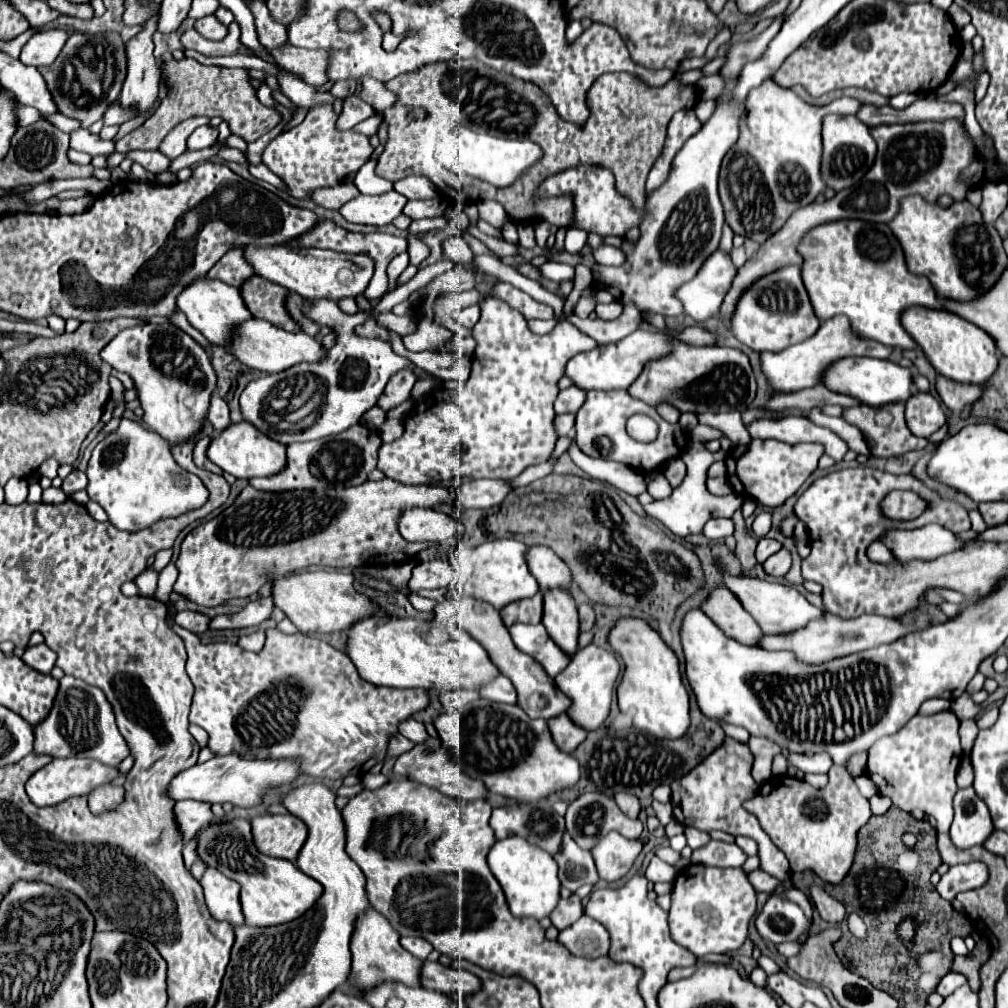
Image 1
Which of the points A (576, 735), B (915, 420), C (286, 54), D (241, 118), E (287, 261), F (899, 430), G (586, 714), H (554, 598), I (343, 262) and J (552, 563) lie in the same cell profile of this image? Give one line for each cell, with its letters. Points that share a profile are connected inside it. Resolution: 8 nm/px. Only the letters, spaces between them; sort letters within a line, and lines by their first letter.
A
B
C
D
E I
F
G
H
J

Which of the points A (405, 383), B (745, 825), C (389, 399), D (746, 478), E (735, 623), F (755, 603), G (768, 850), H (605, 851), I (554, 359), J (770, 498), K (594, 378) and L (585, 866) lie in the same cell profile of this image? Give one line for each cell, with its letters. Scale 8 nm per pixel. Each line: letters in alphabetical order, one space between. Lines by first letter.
A C
B G
D J
E
F
H
I
K
L

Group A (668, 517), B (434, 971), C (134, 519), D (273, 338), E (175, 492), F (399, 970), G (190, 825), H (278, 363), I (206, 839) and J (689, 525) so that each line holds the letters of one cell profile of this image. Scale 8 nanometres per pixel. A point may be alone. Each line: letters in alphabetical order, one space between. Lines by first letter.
A J
B
C E
D H
F
G
I

